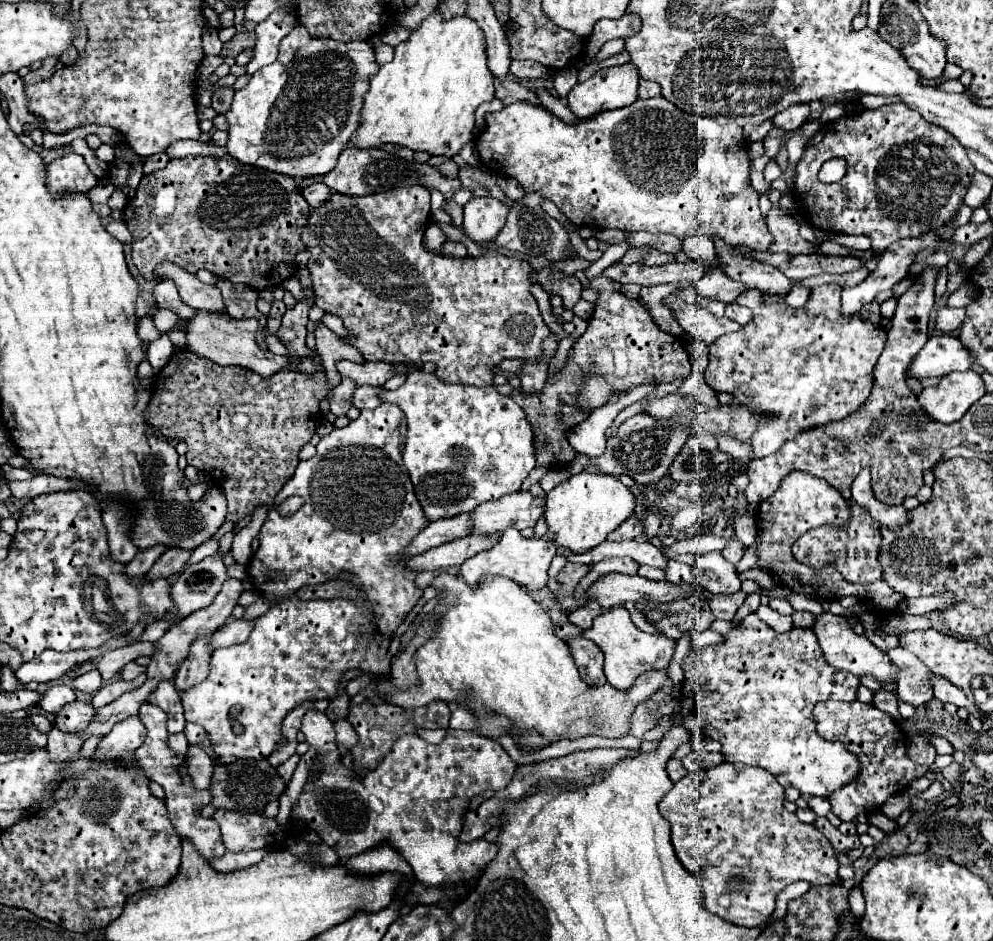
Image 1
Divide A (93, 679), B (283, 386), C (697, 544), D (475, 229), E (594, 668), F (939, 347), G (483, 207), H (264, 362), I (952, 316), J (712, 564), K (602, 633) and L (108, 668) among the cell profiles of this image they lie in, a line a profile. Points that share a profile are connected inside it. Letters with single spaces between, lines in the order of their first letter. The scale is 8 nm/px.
A
B
C
D G
E
F
H
I
J
K
L

